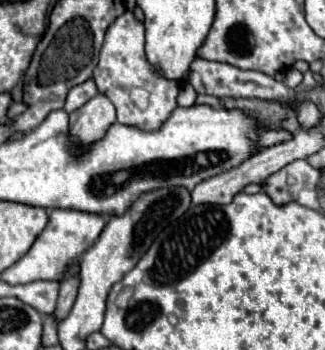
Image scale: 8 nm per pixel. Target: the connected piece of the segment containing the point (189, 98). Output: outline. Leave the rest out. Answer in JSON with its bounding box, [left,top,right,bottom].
[177,82,197,106]

